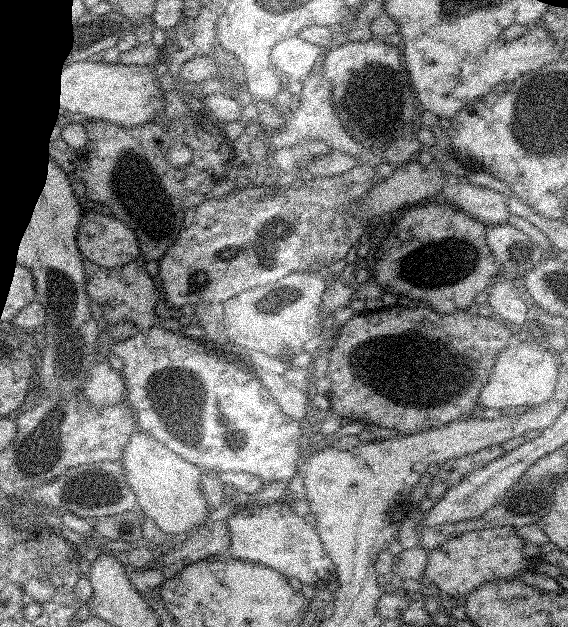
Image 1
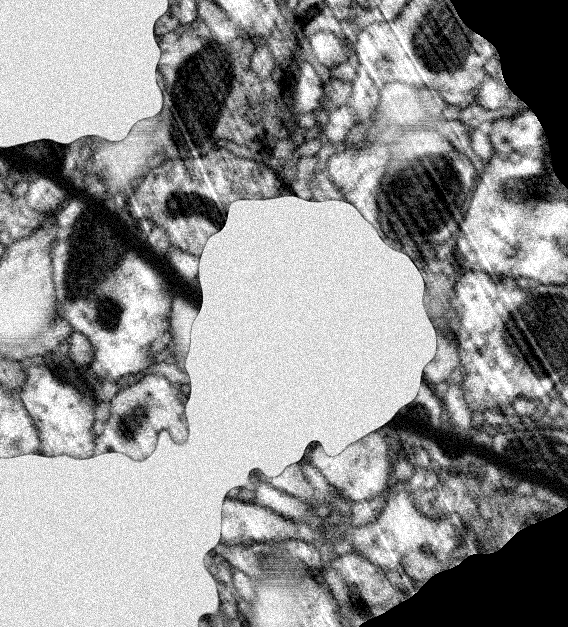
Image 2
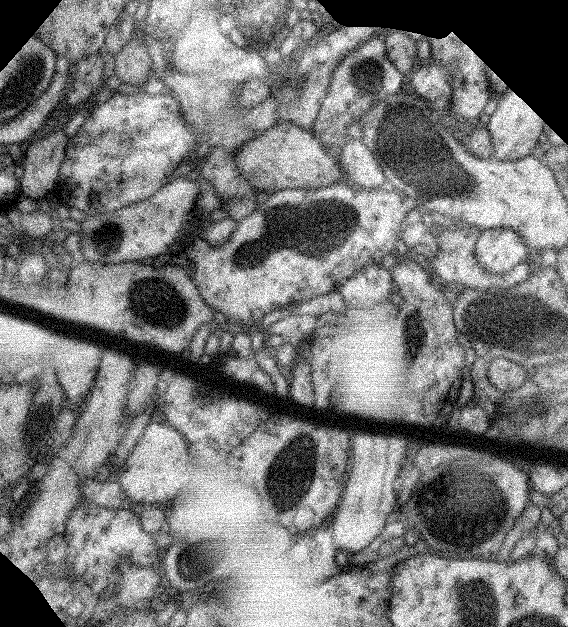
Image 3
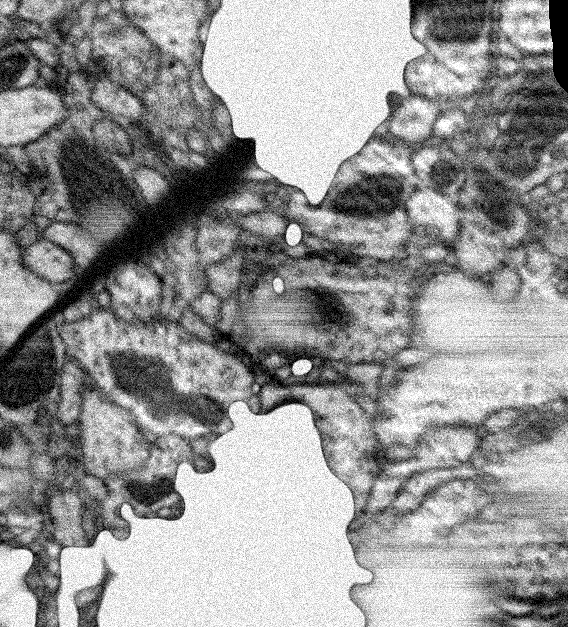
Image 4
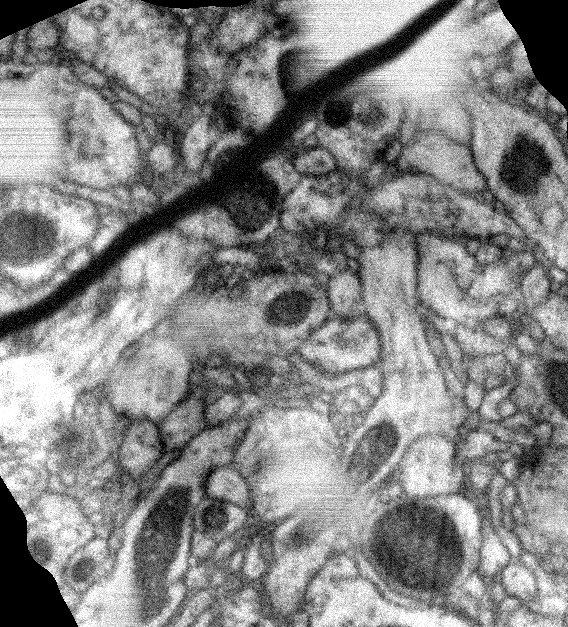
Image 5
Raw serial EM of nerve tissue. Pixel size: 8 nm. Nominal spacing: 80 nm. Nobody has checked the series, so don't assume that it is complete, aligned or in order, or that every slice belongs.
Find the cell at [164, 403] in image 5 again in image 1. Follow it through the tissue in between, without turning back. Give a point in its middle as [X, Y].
[526, 374]

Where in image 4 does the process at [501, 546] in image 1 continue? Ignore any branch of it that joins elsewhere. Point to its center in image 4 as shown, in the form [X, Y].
[457, 502]

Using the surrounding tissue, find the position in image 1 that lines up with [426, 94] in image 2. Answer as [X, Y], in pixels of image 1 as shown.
[303, 28]

